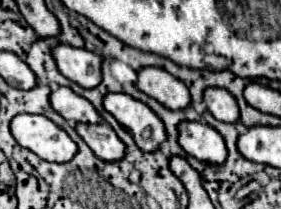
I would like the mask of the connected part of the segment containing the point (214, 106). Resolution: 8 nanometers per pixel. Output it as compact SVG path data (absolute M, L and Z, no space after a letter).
M210 88L204 94L204 102L208 106L208 112L220 120L220 122L232 122L236 124L240 120L240 108L236 98L222 88Z

